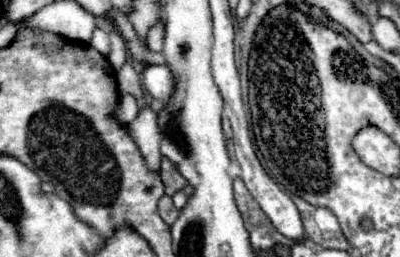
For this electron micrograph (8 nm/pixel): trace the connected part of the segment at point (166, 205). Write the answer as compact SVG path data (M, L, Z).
M163 195L163 197L159 199L159 215L163 217L163 221L165 221L167 225L173 225L173 221L179 217L179 211L173 207L173 201L171 201L169 195Z

